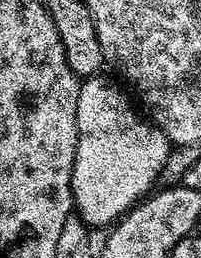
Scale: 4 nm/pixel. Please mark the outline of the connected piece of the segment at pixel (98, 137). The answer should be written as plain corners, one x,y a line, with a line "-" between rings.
99,75
86,78
80,84
77,99
79,138
71,195
77,216
88,227
114,226
148,192
151,183
158,180
173,148
158,125
147,119
142,121
135,114
136,106
127,102
128,94
122,88
114,89
101,78

